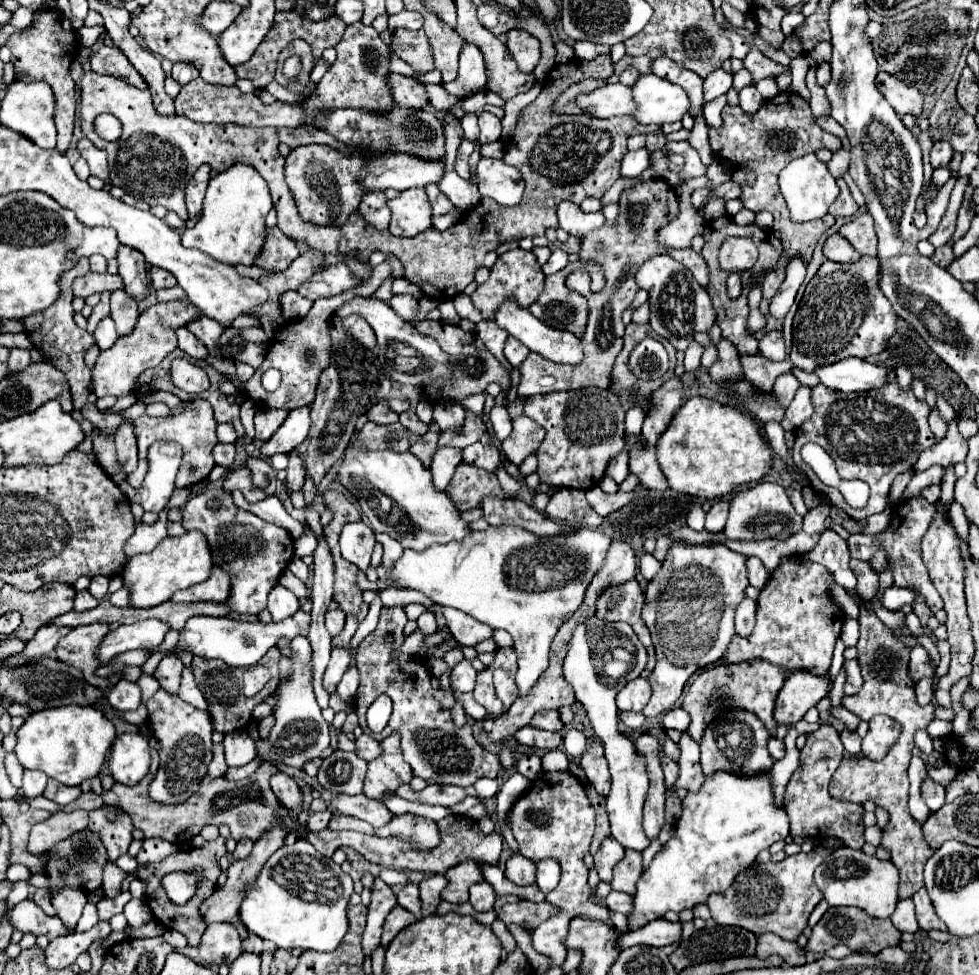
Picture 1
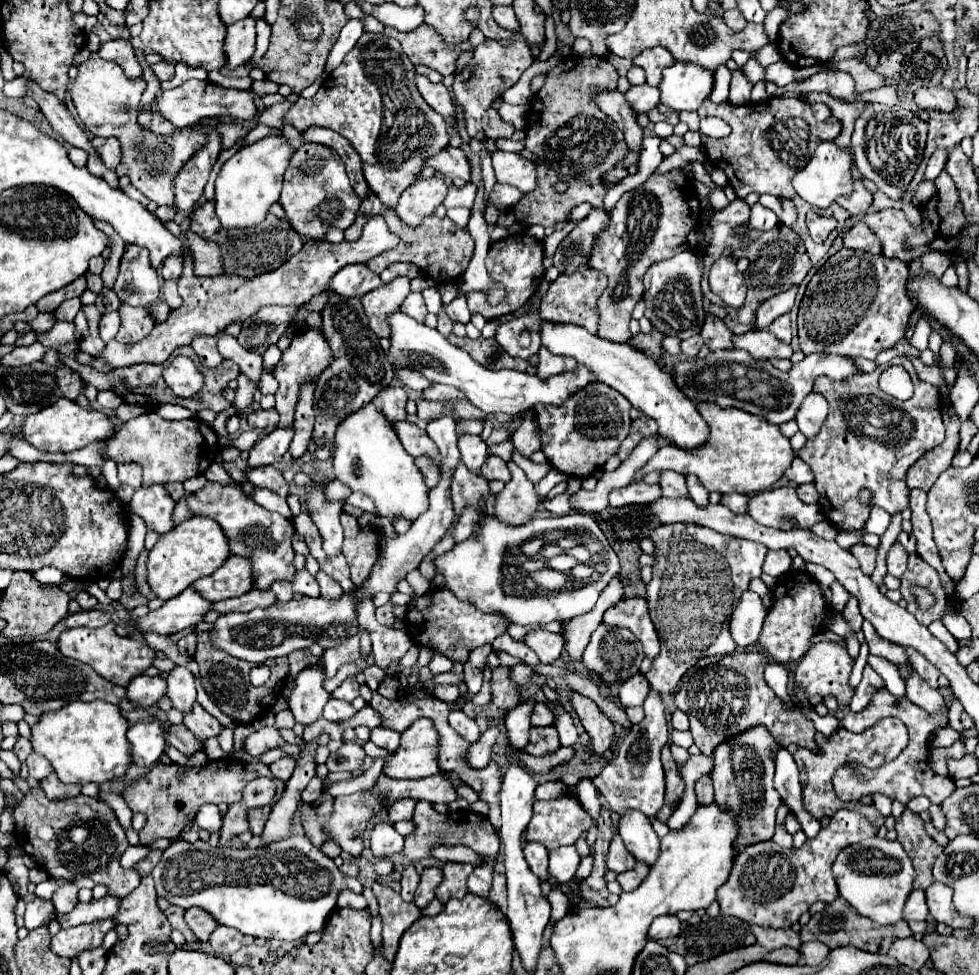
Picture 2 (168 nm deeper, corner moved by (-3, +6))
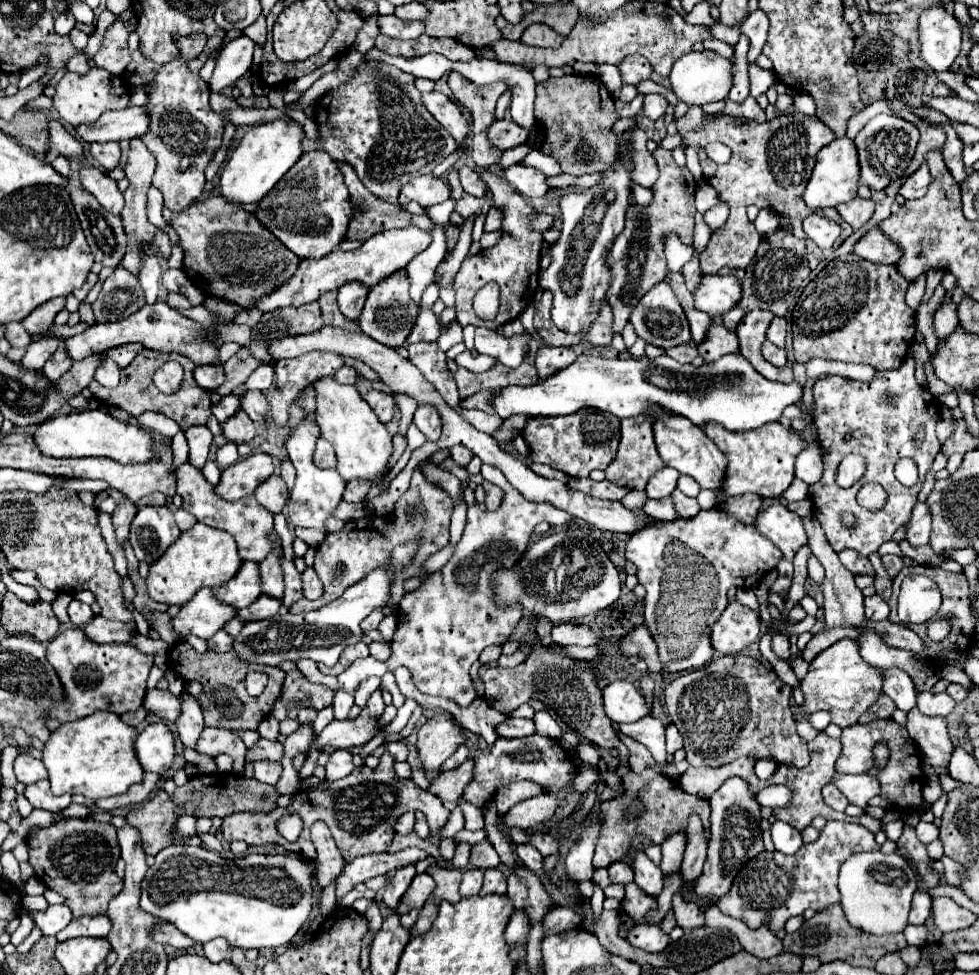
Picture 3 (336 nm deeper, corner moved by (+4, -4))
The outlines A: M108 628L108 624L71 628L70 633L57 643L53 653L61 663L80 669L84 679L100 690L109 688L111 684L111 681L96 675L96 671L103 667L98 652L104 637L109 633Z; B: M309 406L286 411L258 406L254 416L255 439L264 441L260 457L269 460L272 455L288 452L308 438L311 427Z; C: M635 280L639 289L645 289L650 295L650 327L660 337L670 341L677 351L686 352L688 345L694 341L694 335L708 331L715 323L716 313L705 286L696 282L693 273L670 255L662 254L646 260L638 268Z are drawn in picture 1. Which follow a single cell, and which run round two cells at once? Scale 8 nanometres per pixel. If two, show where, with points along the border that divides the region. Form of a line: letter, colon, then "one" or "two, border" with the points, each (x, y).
A: one
B: two, border (288, 411), (275, 433), (265, 442)
C: one

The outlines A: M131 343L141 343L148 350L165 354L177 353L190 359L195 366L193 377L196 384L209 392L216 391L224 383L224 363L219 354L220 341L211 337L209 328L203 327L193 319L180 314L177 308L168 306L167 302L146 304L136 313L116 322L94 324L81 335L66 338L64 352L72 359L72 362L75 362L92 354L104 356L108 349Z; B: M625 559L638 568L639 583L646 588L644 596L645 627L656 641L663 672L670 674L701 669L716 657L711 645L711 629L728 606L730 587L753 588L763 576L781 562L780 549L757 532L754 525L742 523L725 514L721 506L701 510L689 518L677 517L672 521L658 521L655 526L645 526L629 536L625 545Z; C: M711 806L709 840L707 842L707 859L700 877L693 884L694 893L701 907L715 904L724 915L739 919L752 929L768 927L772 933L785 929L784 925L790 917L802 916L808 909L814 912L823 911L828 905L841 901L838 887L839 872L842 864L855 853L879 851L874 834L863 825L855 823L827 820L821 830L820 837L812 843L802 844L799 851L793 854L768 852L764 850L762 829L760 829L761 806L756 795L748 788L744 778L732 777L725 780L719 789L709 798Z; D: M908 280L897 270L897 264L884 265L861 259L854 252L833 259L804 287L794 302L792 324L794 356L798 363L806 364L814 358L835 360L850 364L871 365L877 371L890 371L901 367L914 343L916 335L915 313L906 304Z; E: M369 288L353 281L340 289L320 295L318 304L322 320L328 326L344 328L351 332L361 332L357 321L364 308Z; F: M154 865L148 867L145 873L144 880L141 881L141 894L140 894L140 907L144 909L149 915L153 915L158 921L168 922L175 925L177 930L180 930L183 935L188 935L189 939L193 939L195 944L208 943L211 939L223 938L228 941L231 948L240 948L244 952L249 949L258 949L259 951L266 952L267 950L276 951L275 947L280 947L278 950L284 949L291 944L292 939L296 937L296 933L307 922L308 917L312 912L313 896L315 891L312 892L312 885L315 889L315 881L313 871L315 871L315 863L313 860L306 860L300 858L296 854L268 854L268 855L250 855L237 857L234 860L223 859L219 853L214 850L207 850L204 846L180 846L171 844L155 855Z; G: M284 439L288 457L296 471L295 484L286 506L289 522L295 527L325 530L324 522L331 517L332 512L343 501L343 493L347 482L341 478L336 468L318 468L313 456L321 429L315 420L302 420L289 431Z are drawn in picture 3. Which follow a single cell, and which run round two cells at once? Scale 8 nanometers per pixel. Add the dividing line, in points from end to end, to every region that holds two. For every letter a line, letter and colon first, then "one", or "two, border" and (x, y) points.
A: two, border (195, 366), (213, 363), (222, 366)
B: one
C: two, border (765, 850), (750, 858), (739, 869), (732, 879), (729, 890), (715, 904)
D: one
E: two, border (337, 290), (336, 302), (339, 311), (349, 321), (356, 324)
F: one
G: one

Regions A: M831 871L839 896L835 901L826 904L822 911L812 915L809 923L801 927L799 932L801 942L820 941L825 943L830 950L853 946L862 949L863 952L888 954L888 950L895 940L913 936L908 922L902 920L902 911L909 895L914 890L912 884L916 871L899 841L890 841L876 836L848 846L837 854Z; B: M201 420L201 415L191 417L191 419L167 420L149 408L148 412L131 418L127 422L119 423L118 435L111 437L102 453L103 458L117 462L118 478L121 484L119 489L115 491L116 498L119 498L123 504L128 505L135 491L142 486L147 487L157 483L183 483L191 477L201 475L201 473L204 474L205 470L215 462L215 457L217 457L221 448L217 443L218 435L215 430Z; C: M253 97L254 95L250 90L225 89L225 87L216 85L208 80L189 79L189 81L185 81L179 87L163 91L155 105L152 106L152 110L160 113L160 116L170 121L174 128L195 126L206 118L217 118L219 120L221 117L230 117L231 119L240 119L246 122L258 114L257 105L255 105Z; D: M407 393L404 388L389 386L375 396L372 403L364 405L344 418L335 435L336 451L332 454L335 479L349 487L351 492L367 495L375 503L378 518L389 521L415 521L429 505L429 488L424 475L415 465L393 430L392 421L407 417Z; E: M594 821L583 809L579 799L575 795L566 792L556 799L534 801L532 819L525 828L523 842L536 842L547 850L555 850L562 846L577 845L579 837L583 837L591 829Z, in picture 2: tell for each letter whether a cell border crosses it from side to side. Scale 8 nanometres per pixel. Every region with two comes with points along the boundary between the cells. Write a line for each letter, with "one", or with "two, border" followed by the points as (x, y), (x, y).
A: two, border (839, 896), (849, 902), (861, 914), (880, 924), (887, 925), (901, 920)
B: two, border (117, 462), (136, 461), (141, 469), (142, 485)
C: one
D: two, border (373, 402), (372, 404), (391, 422)
E: one

